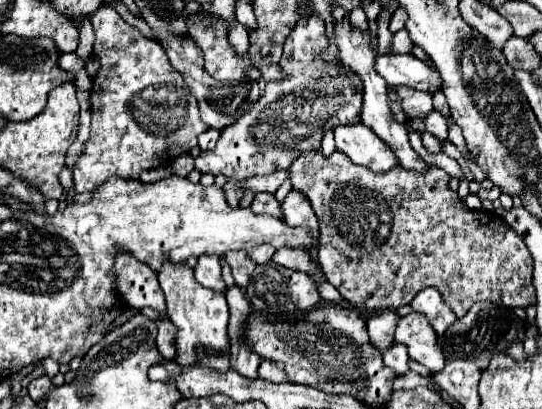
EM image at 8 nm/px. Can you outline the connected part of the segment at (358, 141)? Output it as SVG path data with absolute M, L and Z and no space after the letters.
M364 124L338 126L334 128L334 138L336 138L336 150L346 154L348 160L352 160L352 164L370 168L372 172L378 174L384 174L398 164L398 158L386 146L386 142L380 140Z

